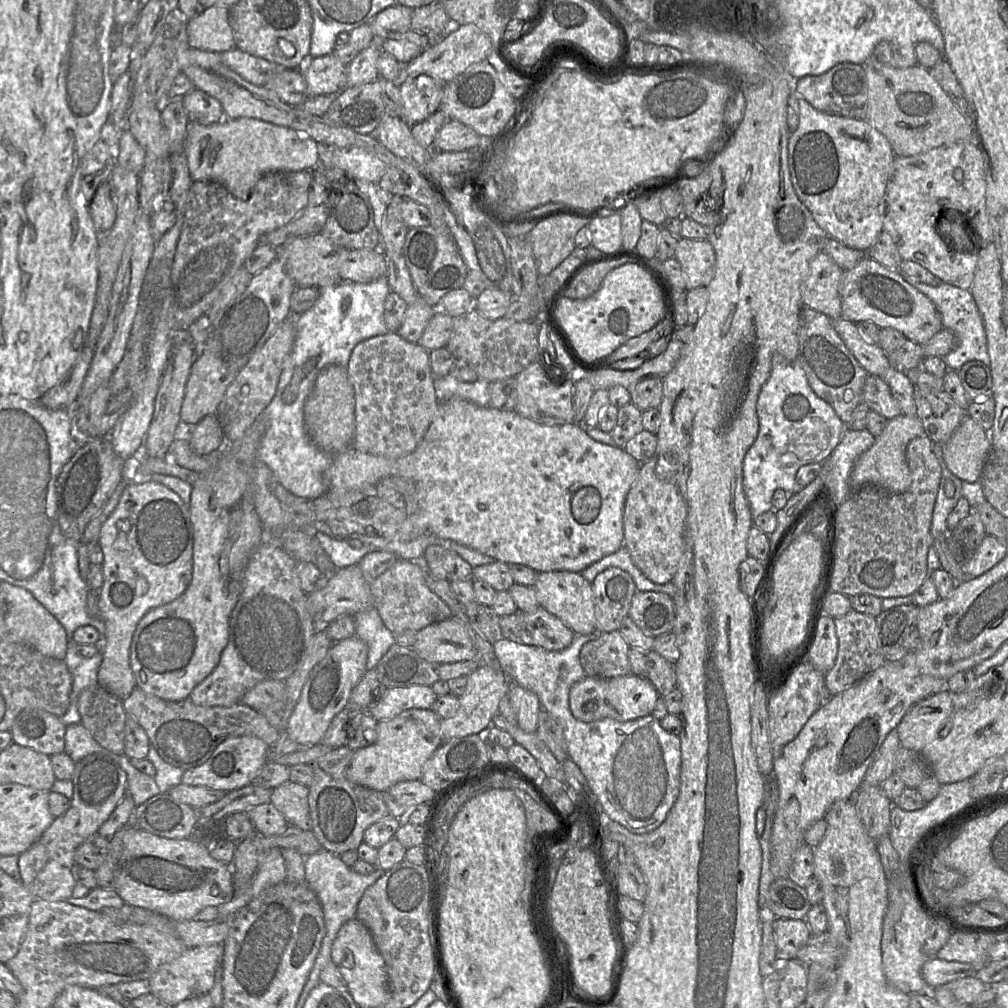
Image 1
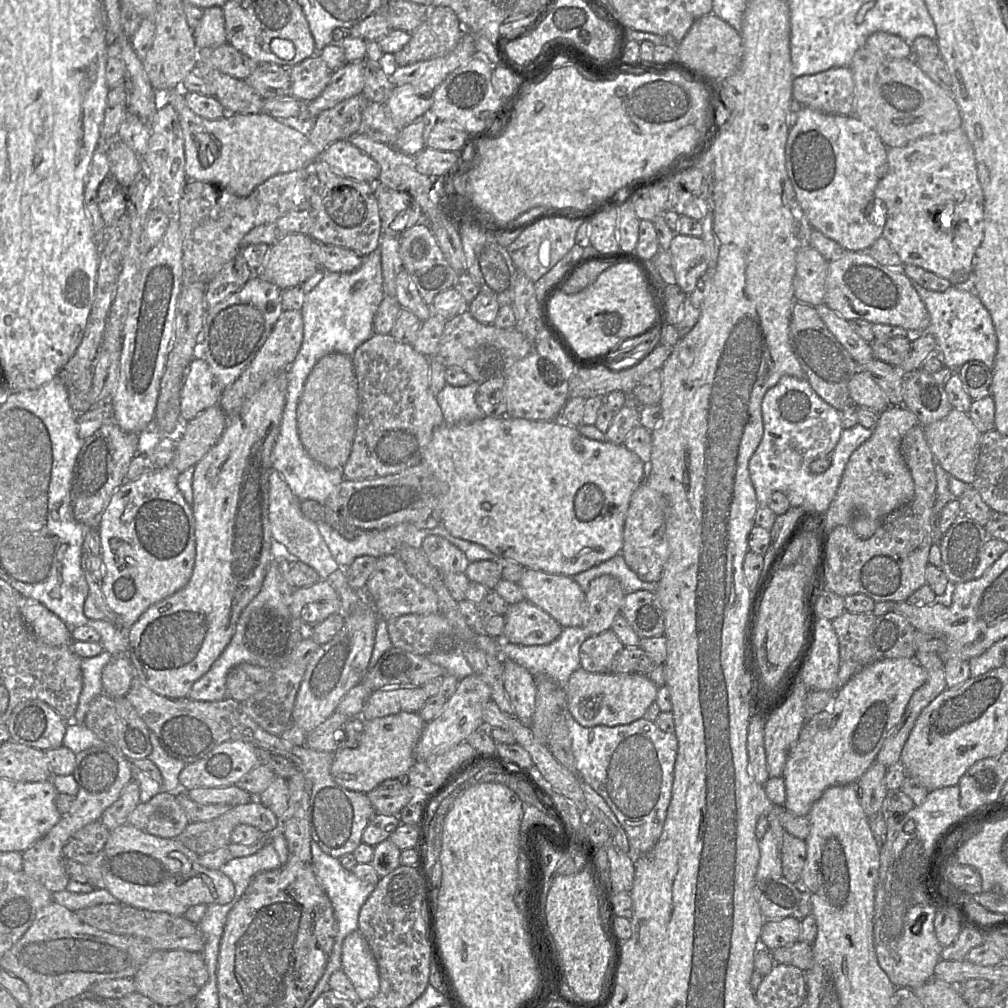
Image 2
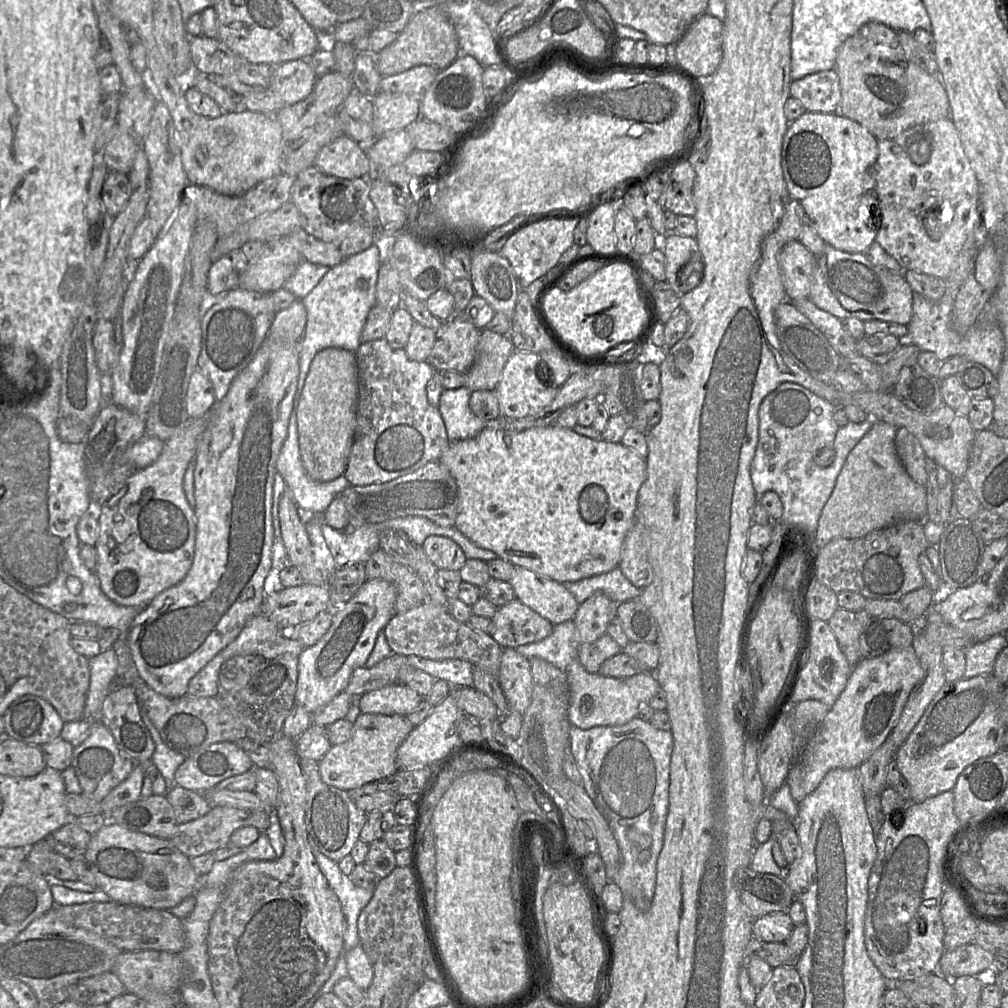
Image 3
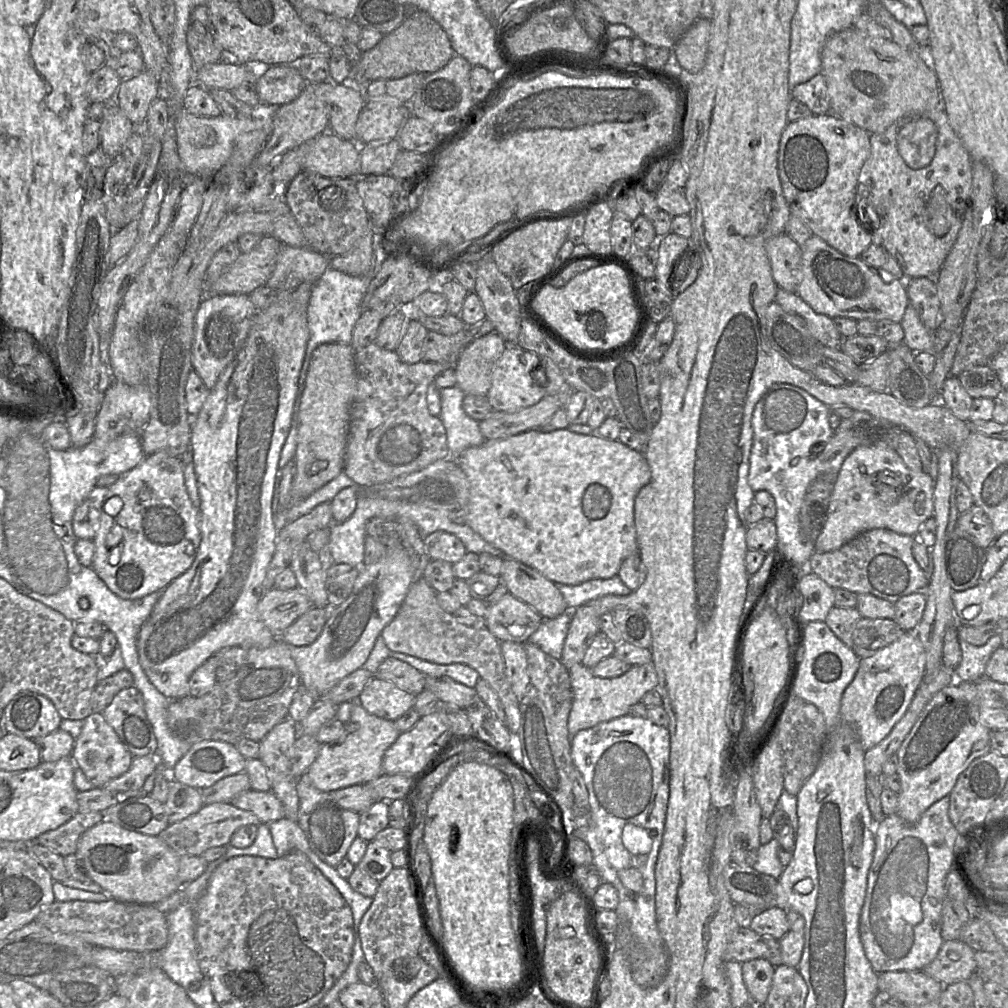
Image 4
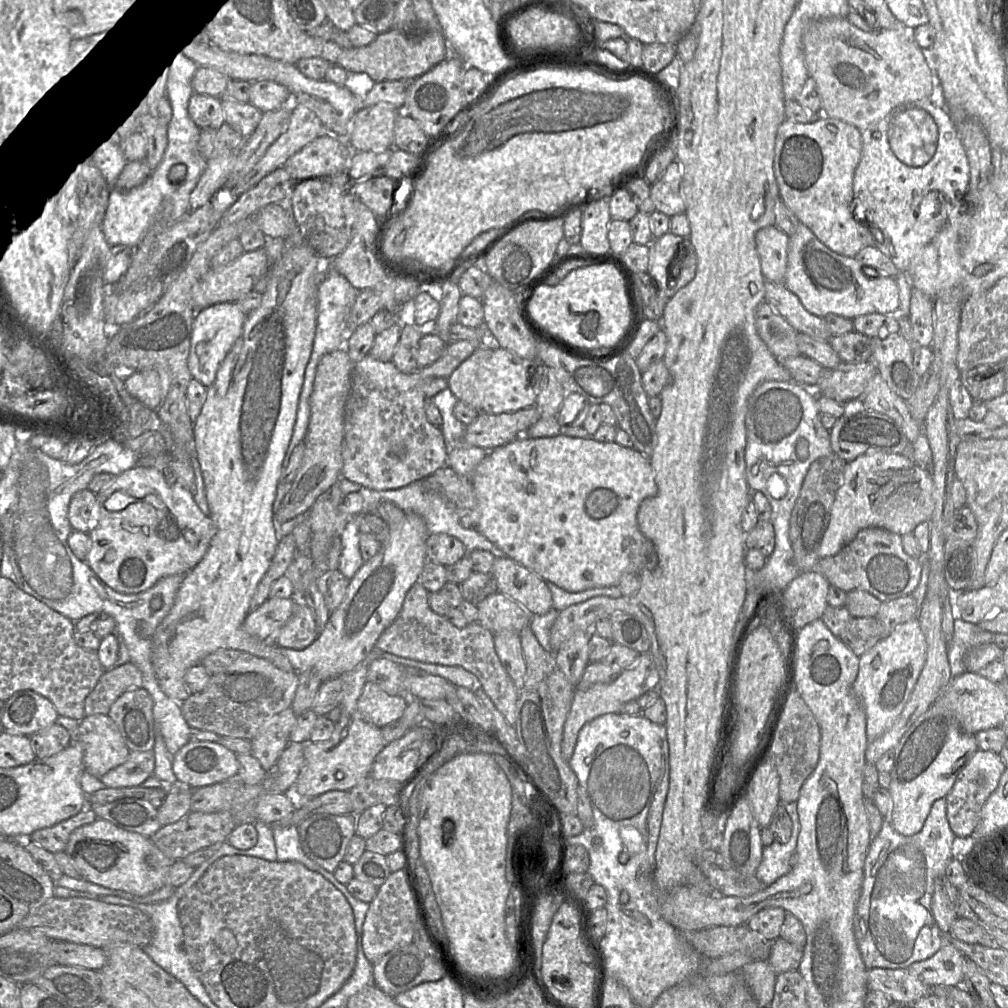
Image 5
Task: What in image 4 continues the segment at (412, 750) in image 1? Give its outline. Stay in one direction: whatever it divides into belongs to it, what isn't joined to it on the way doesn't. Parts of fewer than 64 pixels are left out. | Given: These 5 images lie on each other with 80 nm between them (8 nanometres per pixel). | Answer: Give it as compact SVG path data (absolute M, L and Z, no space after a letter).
M356 700L350 718L344 724L342 736L334 742L321 745L317 758L306 773L312 784L323 792L365 784L383 774L384 754L400 734L394 721L369 714Z

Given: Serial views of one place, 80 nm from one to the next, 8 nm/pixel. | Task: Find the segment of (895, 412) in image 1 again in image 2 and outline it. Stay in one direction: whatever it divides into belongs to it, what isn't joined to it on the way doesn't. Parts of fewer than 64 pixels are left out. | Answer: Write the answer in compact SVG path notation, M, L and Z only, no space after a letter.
M859 371L851 378L848 390L857 406L865 407L877 414L894 406L889 403L883 390L866 371Z

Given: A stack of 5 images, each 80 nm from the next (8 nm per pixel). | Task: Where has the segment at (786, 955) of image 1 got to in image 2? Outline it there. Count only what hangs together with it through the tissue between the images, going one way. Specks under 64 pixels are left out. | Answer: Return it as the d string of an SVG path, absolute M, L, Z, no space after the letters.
M788 916L778 920L766 920L760 935L760 944L772 951L798 942L801 920Z

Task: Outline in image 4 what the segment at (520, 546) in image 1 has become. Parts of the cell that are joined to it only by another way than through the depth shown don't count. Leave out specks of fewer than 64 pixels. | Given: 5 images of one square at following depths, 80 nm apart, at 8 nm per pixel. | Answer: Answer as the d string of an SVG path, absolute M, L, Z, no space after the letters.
M540 429L495 440L485 440L480 446L470 447L455 458L469 483L469 512L466 519L474 532L485 541L502 551L507 559L520 562L536 571L554 584L578 585L594 579L609 579L618 575L622 562L629 556L638 553L638 543L634 520L635 497L642 487L649 483L651 472L643 452L632 450L619 440L608 440L594 432L582 435L559 429L544 432Z

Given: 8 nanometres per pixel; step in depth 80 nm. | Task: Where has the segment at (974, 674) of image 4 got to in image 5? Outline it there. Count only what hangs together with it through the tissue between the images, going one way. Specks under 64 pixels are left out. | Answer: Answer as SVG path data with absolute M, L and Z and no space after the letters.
M955 614L954 632L947 643L947 655L952 677L957 677L966 671L964 657L976 646L994 642L994 635L982 629L978 624L963 621L959 614Z

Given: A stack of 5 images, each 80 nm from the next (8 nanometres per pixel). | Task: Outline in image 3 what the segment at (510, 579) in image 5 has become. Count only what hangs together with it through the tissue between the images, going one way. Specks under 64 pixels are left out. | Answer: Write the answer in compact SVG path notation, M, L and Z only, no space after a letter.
M518 566L509 583L516 599L552 625L573 621L579 603L564 584Z

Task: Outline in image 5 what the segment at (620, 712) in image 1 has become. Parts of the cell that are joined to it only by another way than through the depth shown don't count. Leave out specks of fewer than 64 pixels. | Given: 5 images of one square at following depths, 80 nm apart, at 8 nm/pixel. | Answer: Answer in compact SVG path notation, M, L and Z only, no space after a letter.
M650 653L639 654L635 664L622 670L615 681L607 684L596 684L588 689L575 688L571 708L563 729L561 750L563 757L569 761L572 757L578 733L581 728L593 719L610 713L620 713L622 706L631 700L637 700L648 690L657 688L660 682L659 673Z

